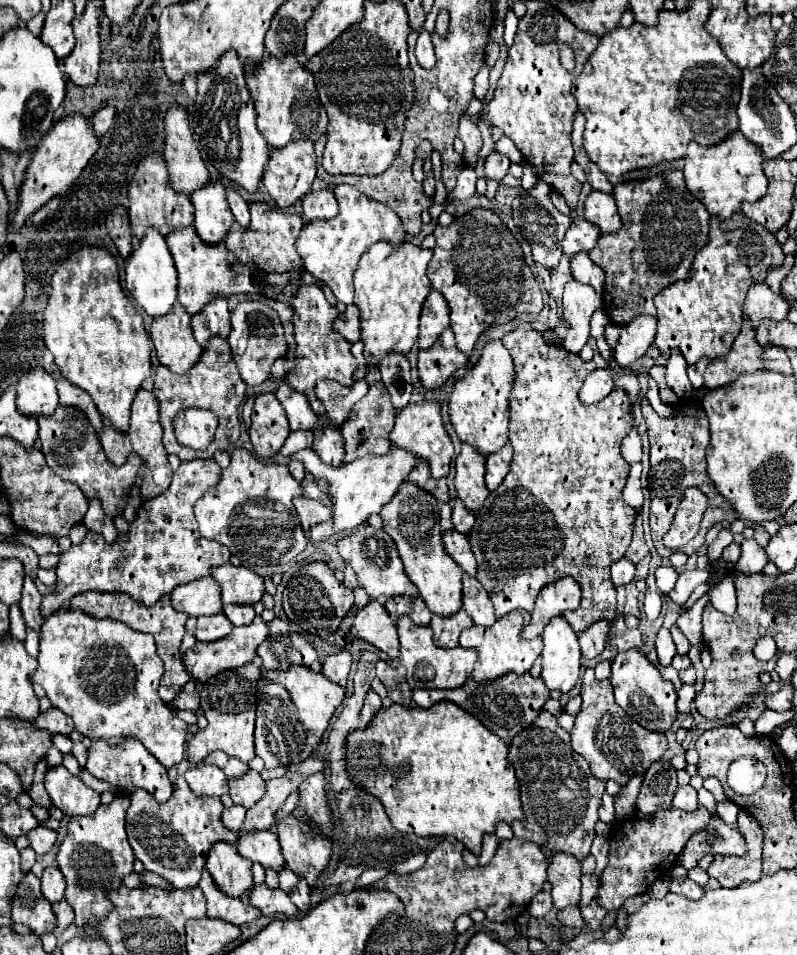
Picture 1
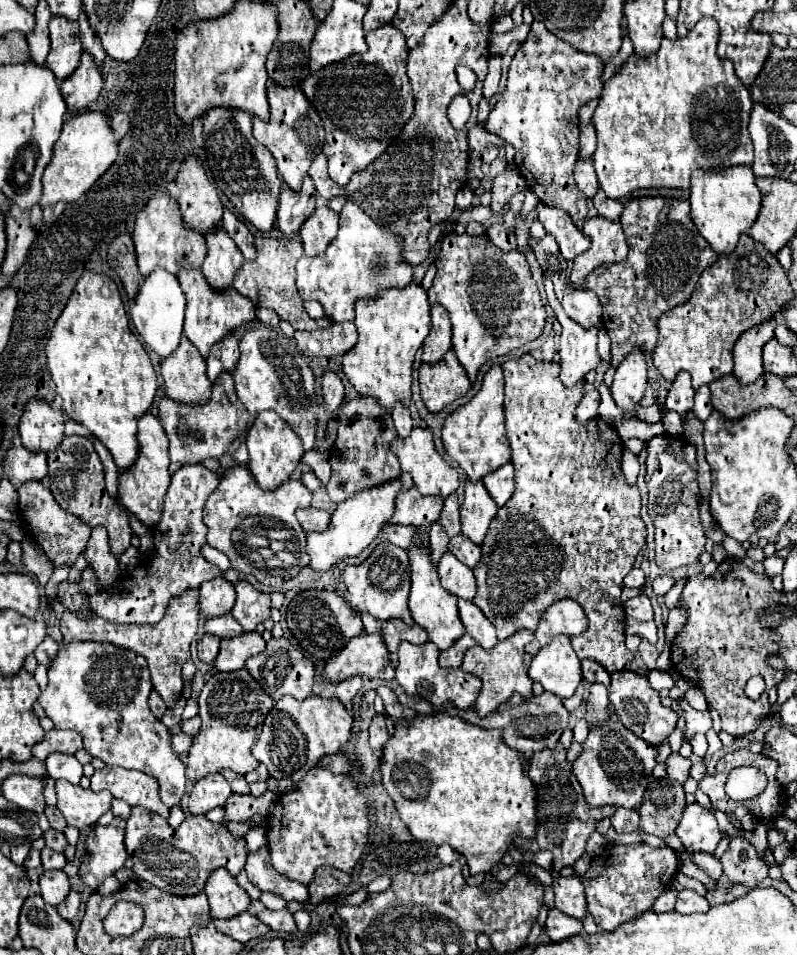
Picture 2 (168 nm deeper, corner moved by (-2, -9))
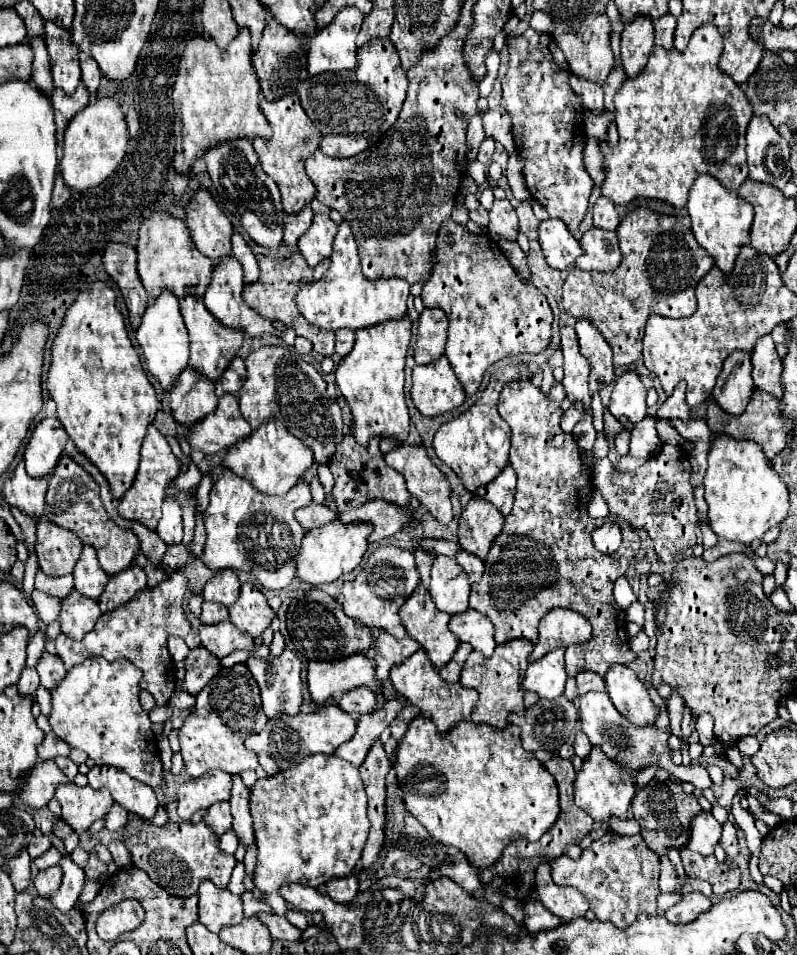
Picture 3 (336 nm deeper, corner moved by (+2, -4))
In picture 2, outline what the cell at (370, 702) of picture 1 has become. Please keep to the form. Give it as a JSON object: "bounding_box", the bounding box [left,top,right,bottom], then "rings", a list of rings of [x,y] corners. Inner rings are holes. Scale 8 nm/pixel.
{"bounding_box":[369,716,389,754],"rings":[[[375,716],[371,726],[369,726],[369,744],[371,744],[373,752],[379,754],[387,740],[389,740],[389,734],[387,734],[387,728],[385,728],[385,720],[381,716]]]}

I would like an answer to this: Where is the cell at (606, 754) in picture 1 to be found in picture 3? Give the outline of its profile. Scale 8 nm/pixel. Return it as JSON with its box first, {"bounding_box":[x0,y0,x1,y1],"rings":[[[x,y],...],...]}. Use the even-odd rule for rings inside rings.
{"bounding_box":[575,747,641,821],"rings":[[[593,747],[589,757],[583,761],[583,767],[577,771],[575,777],[575,805],[581,807],[583,811],[587,811],[595,821],[607,821],[611,815],[615,817],[629,817],[629,807],[631,807],[631,799],[637,793],[637,783],[633,781],[633,777],[637,777],[641,771],[637,773],[629,773],[627,769],[621,769],[621,765],[617,765],[617,761],[609,761],[609,757],[605,757],[605,753],[601,753],[601,749]]]}

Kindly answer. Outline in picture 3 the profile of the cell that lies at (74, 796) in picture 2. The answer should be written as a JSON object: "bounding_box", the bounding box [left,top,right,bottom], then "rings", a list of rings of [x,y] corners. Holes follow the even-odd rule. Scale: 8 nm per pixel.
{"bounding_box":[55,783,113,833],"rings":[[[65,783],[55,789],[55,799],[63,807],[63,821],[67,821],[73,831],[81,833],[91,827],[93,821],[107,815],[113,805],[111,793],[107,789],[79,787],[75,783]]]}

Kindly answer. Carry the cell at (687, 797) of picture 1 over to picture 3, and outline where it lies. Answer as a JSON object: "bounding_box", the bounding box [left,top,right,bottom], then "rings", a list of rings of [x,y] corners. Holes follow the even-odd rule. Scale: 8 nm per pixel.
{"bounding_box":[683,811,721,855],"rings":[[[701,811],[697,813],[697,817],[693,817],[689,827],[689,841],[683,847],[701,855],[711,855],[715,851],[715,845],[719,843],[719,837],[721,825],[709,811]]]}

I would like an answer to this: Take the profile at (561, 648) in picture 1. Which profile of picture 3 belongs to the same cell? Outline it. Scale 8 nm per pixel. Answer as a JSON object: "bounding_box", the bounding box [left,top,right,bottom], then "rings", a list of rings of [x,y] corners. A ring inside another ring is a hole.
{"bounding_box":[523,649,565,699],"rings":[[[553,649],[553,653],[547,653],[545,657],[529,663],[523,687],[535,691],[539,697],[555,699],[563,695],[565,681],[565,649]]]}

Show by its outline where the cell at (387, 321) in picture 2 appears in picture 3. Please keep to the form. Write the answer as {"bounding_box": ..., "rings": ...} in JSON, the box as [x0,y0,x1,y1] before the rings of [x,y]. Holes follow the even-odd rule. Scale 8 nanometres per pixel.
{"bounding_box":[335,315,413,445],"rings":[[[405,315],[401,321],[385,321],[385,325],[359,329],[351,353],[343,357],[335,369],[337,387],[351,405],[355,425],[353,435],[361,445],[367,445],[373,435],[397,435],[399,443],[403,443],[409,435],[409,411],[403,395],[403,369],[411,341],[411,327],[413,321],[409,315]]]}

